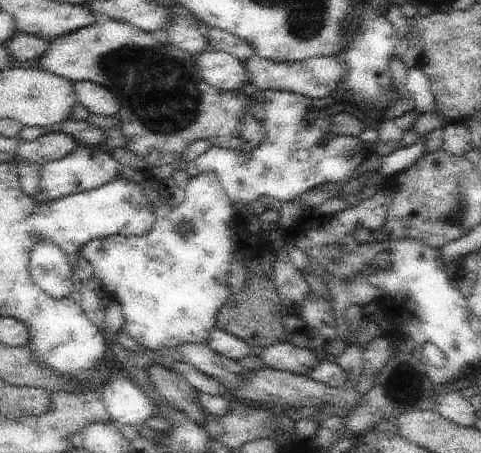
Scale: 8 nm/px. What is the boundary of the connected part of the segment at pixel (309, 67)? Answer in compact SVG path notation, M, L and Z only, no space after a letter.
M253 55L244 61L248 82L261 90L285 91L300 94L312 100L331 95L336 86L343 80L348 68L337 57L311 57L305 61L275 62L271 59Z

